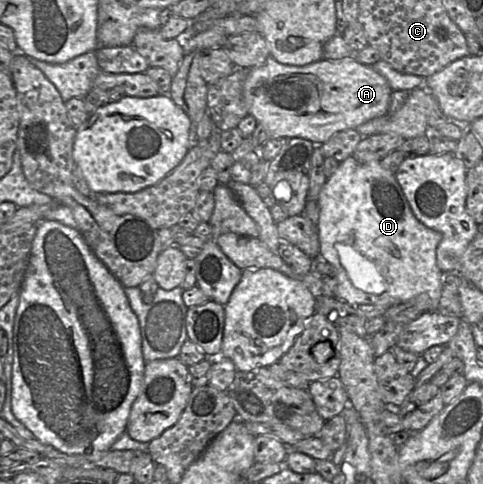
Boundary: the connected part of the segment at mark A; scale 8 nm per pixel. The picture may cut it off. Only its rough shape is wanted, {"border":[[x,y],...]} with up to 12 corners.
{"border":[[357,59],[248,70],[269,139],[324,144],[386,115],[392,91]]}

